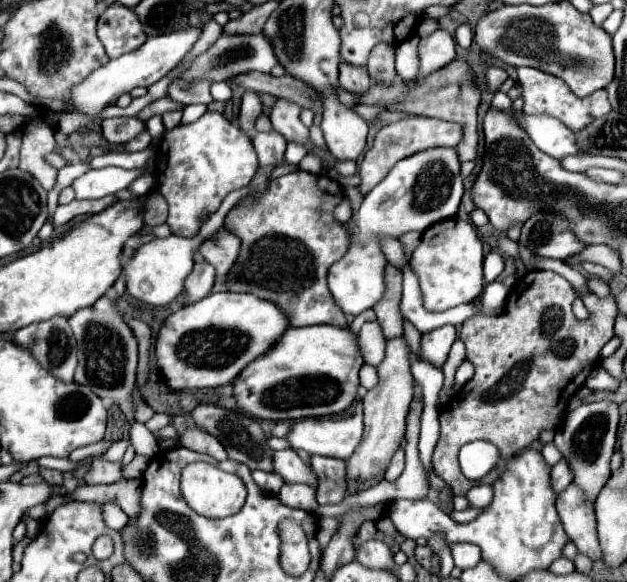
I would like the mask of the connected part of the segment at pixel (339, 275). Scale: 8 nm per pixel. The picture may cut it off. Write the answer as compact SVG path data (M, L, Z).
M431 148L431 150L423 150L419 154L413 154L409 158L399 160L391 172L365 196L359 212L347 222L349 230L351 230L351 250L329 268L329 290L335 298L335 302L339 304L339 308L345 314L361 314L367 308L373 308L373 304L379 302L379 298L385 292L385 282L383 282L383 270L385 270L385 254L381 252L379 240L377 236L401 236L405 232L411 230L427 230L429 226L433 226L435 222L441 222L445 218L453 218L457 214L461 196L463 196L463 178L459 174L461 162L457 158L457 150L455 148Z

